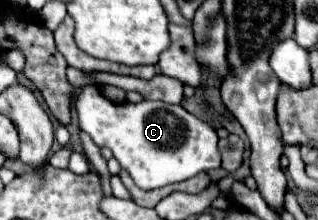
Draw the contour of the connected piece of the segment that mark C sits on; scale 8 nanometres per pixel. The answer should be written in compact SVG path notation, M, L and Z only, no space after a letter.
M86 84L76 94L74 106L78 112L80 128L90 134L90 138L96 142L96 146L110 148L114 152L114 158L120 162L120 166L128 170L128 174L132 176L136 186L142 190L154 190L154 188L162 188L166 184L182 182L182 180L196 176L198 172L208 172L208 170L220 166L216 130L208 122L204 122L198 116L184 110L180 104L164 104L164 102L150 102L150 100L142 100L138 104L112 102L100 92L98 86Z

